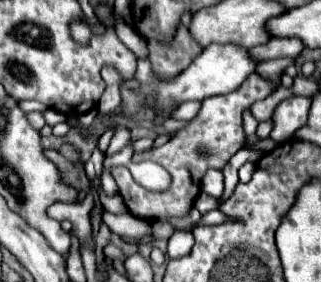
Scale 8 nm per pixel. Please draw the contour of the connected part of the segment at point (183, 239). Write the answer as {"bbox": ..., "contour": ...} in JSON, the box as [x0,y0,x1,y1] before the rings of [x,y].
{"bbox":[168,229,194,259],"contour":[[[176,229],[174,235],[168,239],[168,257],[176,259],[176,257],[184,257],[190,253],[194,245],[194,237],[190,231],[180,231]]]}

